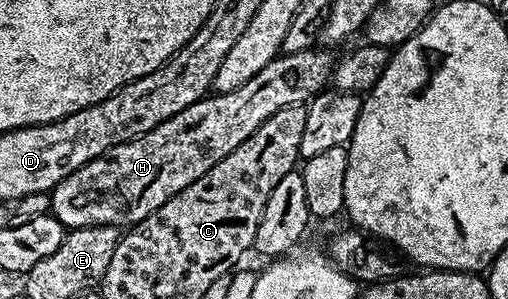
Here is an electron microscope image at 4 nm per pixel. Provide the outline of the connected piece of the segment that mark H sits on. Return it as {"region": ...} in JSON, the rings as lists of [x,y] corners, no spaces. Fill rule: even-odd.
{"region":[[[327,48],[283,54],[265,64],[265,68],[261,68],[253,80],[241,84],[241,88],[224,94],[212,93],[189,104],[189,108],[177,112],[177,116],[169,116],[169,120],[139,138],[109,148],[109,152],[89,160],[89,164],[65,176],[65,180],[49,191],[51,217],[73,230],[83,226],[136,226],[157,212],[165,200],[189,188],[193,180],[201,180],[213,164],[225,160],[233,148],[249,140],[269,116],[286,106],[310,102],[332,77],[331,54]]]}

